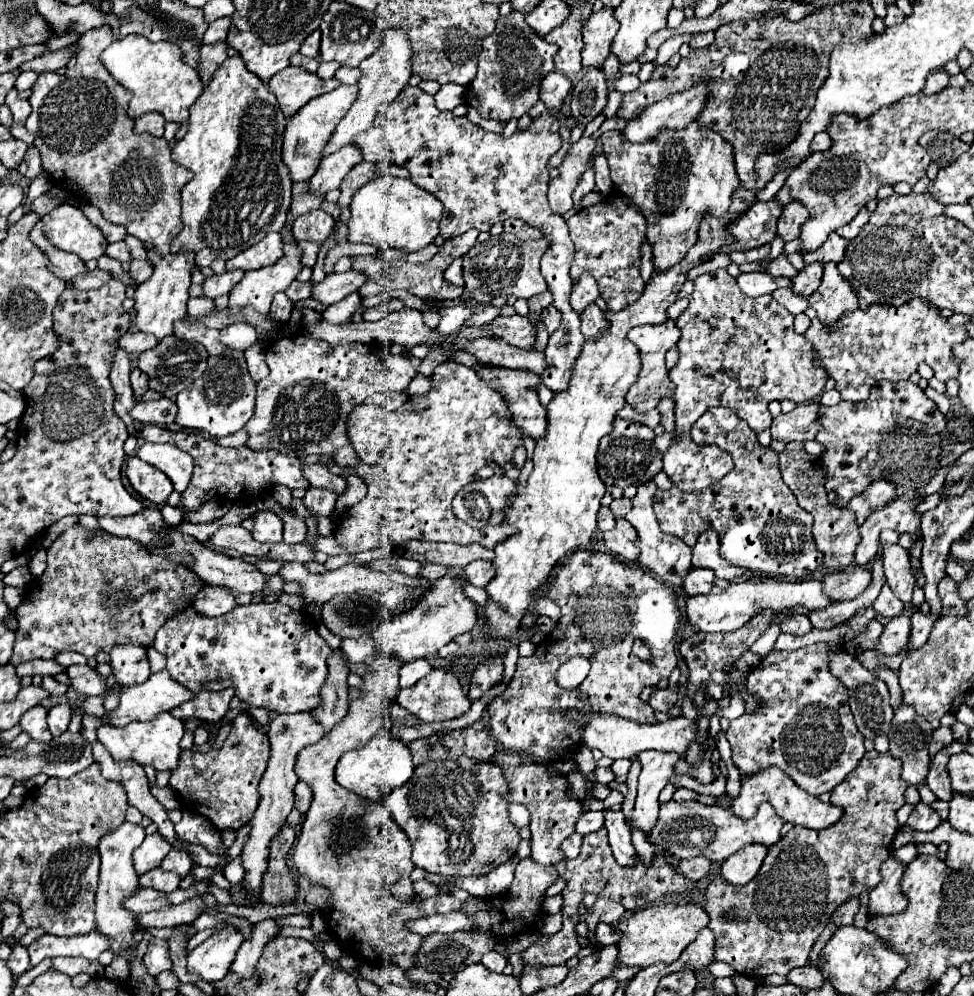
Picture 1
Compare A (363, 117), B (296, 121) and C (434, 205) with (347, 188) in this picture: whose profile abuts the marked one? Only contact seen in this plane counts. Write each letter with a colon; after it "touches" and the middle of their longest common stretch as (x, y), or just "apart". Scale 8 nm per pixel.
A: apart
B: apart
C: touches (358, 188)

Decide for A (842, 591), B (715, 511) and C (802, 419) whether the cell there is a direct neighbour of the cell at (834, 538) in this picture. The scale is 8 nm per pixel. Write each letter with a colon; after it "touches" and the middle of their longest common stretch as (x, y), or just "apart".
A: touches (841, 569)
B: touches (801, 508)
C: touches (795, 440)

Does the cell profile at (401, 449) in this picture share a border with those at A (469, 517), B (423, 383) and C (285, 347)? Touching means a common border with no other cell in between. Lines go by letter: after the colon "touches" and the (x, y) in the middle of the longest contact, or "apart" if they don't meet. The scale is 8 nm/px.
A: touches (463, 520)
B: touches (425, 391)
C: touches (347, 421)

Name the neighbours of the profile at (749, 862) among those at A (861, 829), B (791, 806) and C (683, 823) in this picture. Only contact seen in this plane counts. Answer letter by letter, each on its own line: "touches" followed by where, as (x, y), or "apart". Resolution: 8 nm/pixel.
A: touches (751, 879)
B: apart
C: touches (744, 846)

